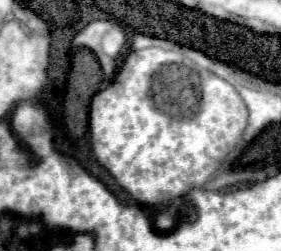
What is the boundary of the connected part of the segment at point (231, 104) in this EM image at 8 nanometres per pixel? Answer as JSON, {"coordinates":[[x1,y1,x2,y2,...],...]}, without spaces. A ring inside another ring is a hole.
{"coordinates":[[159,47,131,51,113,83,95,95,89,113,91,145,97,161,109,169,135,201,149,207,169,205,173,199,187,195,195,187,203,187,203,183,215,177,217,165,231,151,231,145,237,145,243,137,249,115,233,85,197,65,181,65,169,53]]}

